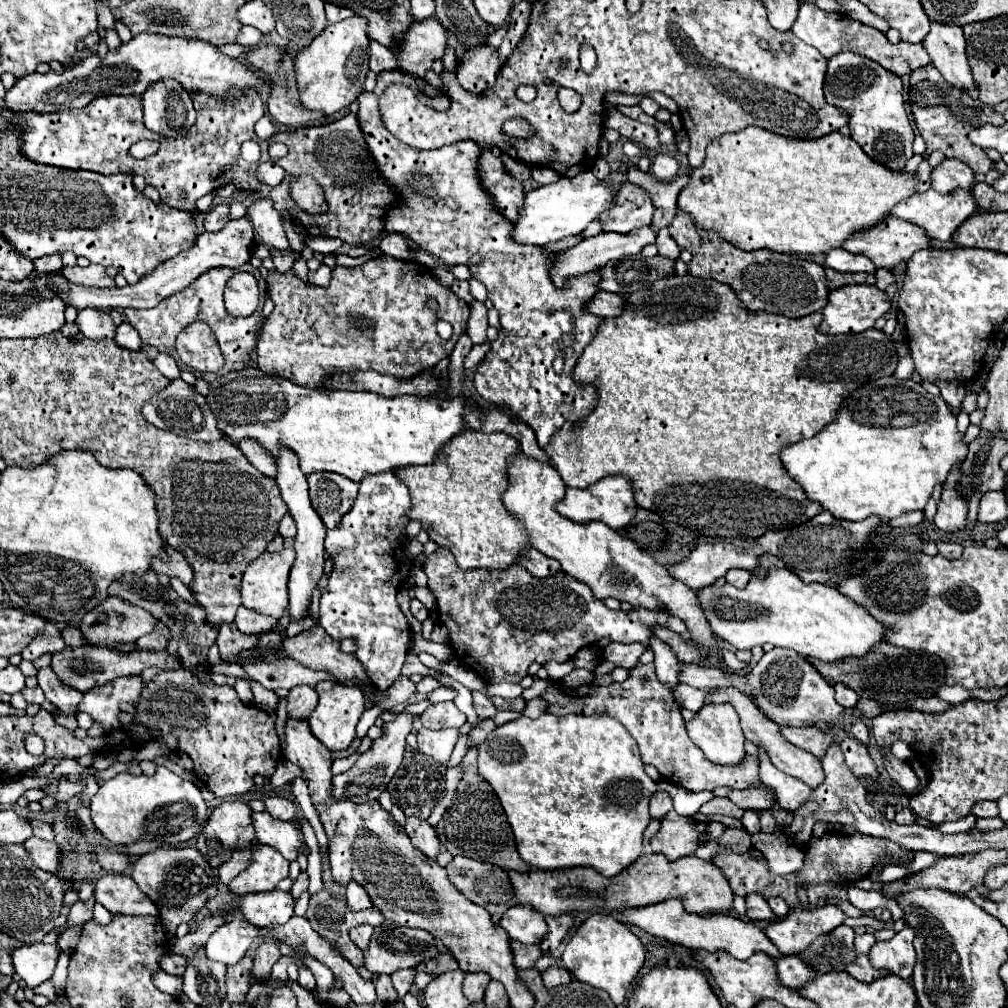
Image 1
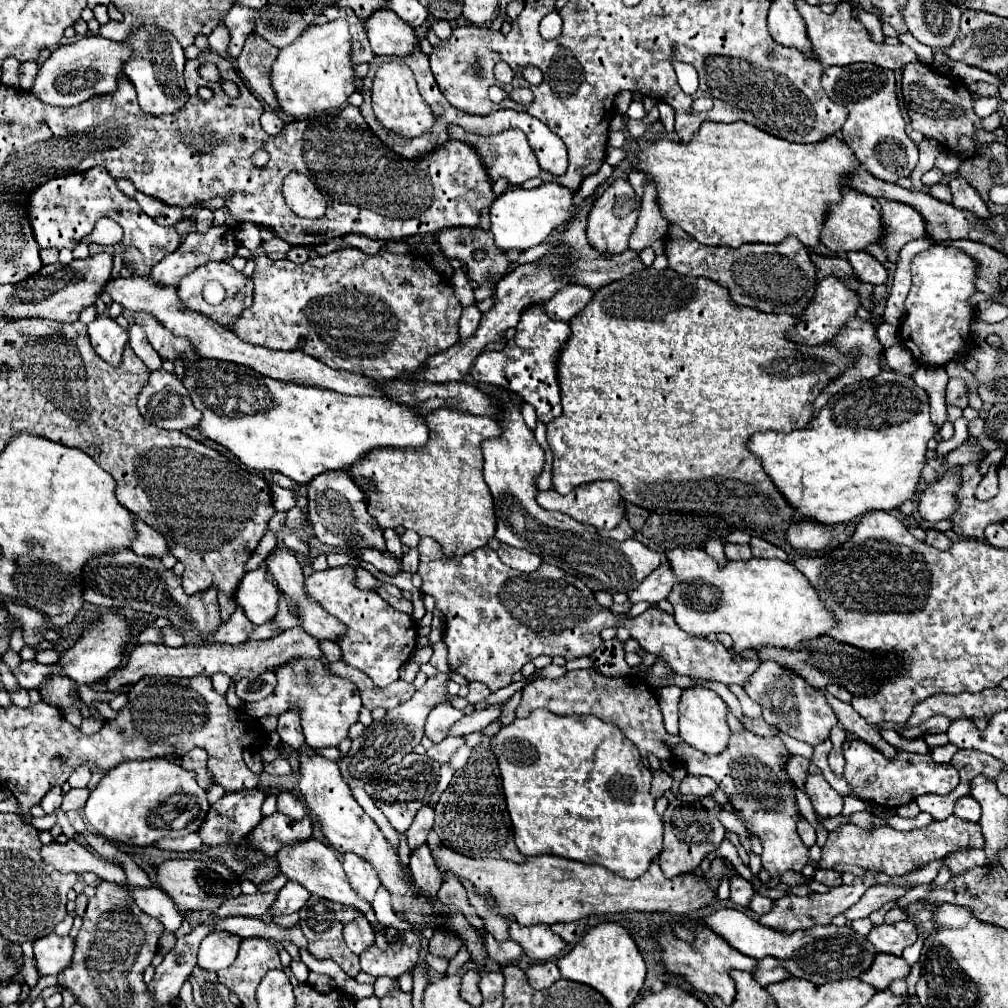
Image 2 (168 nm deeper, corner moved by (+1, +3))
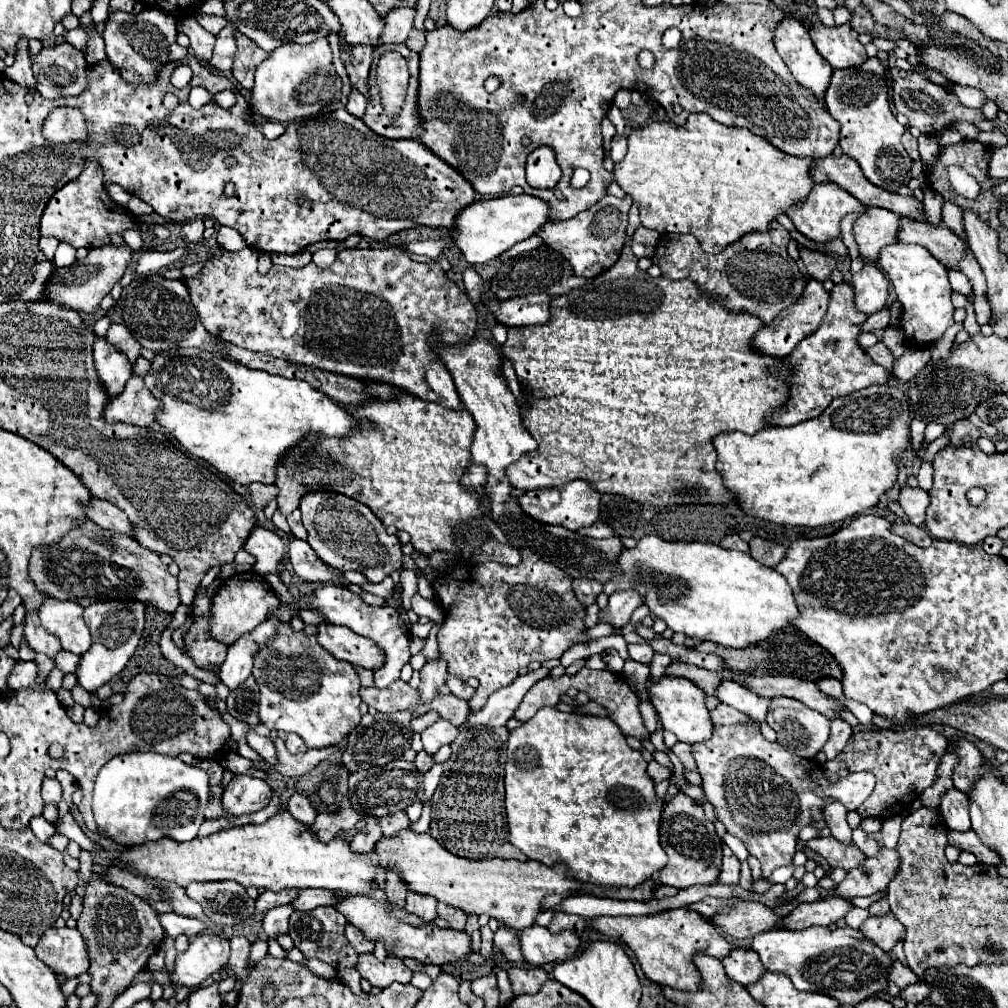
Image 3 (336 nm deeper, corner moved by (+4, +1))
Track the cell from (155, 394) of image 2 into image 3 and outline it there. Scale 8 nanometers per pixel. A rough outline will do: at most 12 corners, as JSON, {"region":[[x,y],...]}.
{"region":[[131,377],[121,397],[103,409],[107,423],[151,427],[157,399],[143,377]]}

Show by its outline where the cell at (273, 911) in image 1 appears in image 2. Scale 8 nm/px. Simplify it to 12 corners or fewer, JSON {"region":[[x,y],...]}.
{"region":[[288,881],[268,915],[298,913],[310,893]]}

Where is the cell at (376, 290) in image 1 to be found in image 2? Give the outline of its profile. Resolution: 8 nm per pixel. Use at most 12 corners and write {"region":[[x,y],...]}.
{"region":[[256,255],[234,327],[396,379],[458,343],[422,255]]}

